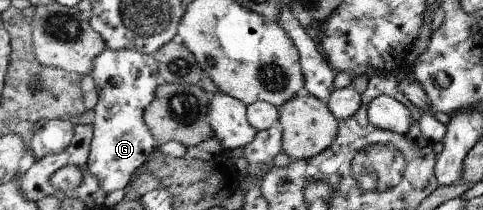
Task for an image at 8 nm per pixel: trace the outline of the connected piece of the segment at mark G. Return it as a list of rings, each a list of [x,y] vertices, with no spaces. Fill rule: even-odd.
[[[107,47],[97,55],[90,74],[99,98],[93,108],[94,138],[89,151],[88,169],[107,194],[116,189],[127,190],[134,171],[144,165],[158,147],[153,132],[145,122],[144,113],[159,86],[160,67],[153,54],[136,50],[111,50]]]

